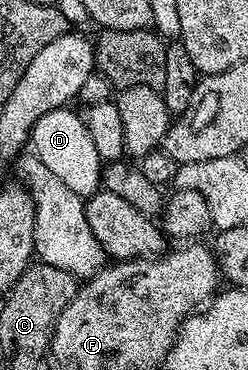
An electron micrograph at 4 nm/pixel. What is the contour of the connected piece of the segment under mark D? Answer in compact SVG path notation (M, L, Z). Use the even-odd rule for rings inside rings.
M64 106L41 114L41 118L37 118L33 126L29 144L34 156L45 162L49 174L61 178L61 182L65 182L65 186L69 186L73 194L90 198L94 192L100 191L105 161L97 154L82 115L78 111L70 112L71 110L70 107Z

